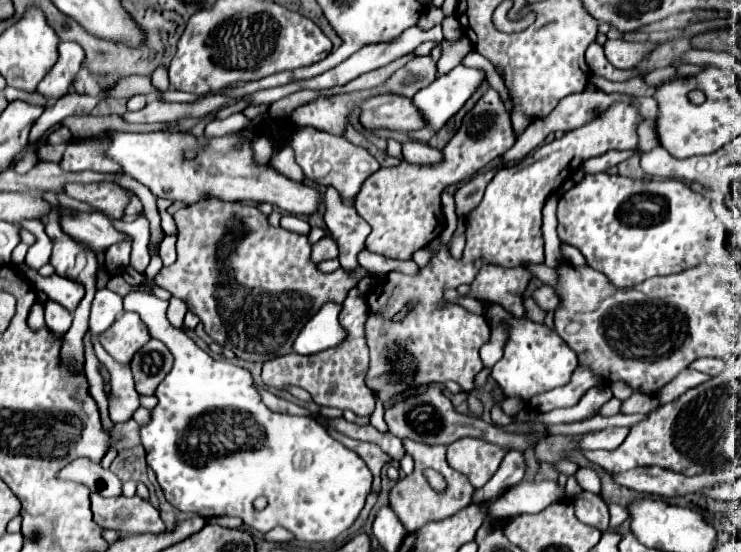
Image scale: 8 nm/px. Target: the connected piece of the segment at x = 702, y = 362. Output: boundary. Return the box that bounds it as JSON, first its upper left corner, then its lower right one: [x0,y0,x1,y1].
[688,358,724,376]

